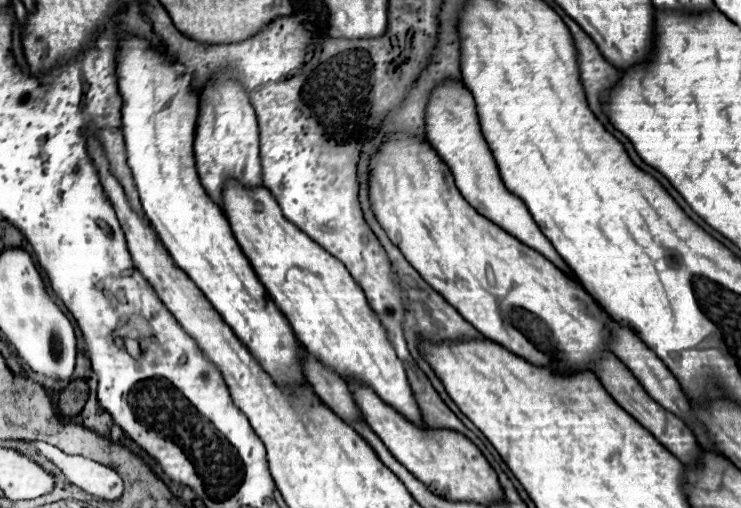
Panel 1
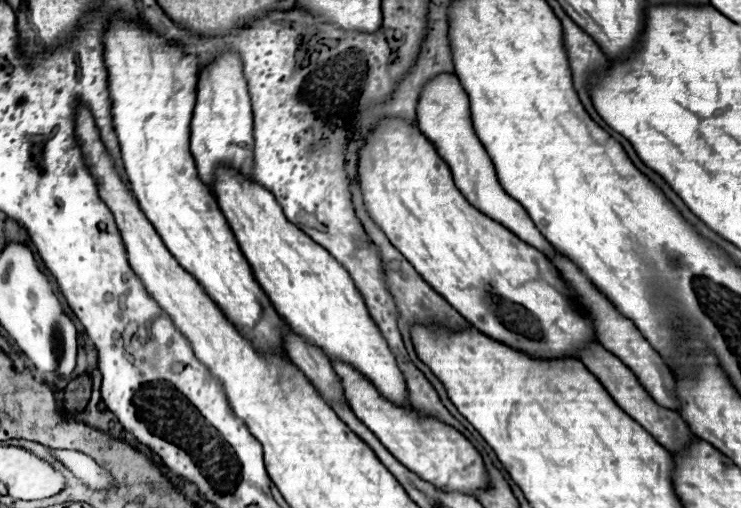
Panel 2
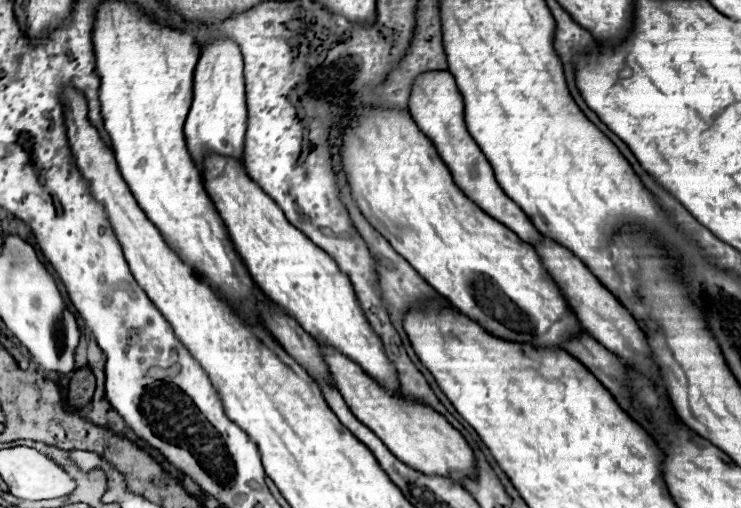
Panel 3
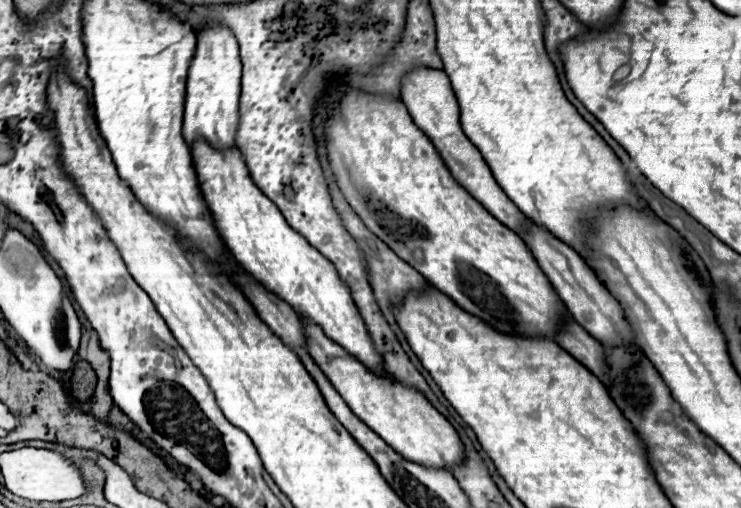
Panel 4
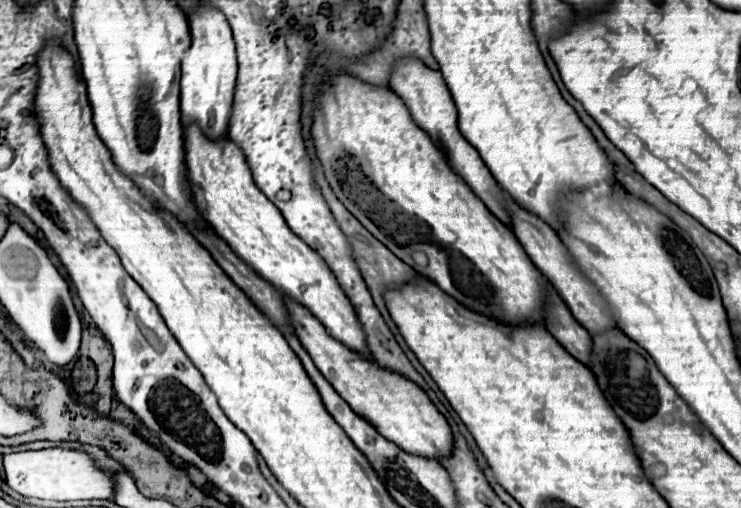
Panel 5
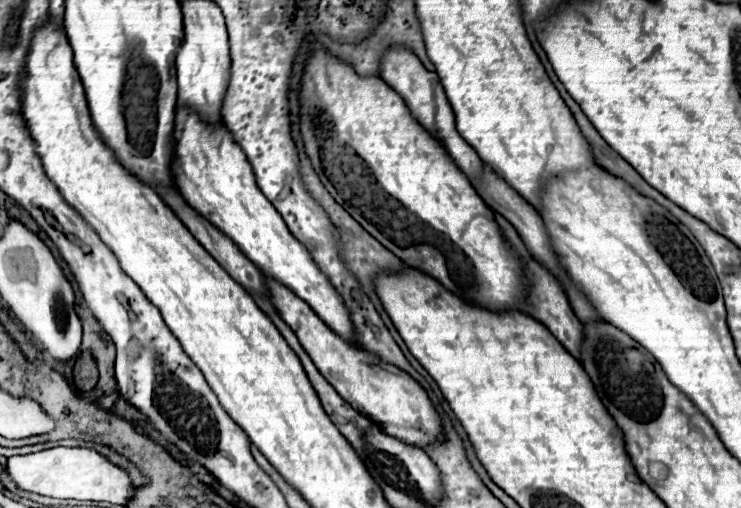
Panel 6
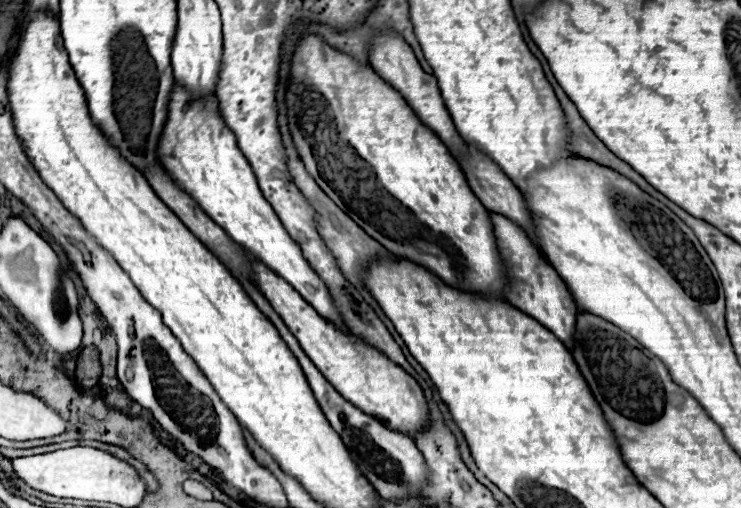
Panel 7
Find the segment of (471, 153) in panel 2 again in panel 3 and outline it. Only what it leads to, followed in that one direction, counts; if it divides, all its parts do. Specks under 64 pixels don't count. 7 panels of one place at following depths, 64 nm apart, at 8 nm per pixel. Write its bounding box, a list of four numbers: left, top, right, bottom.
[408,70,540,244]

